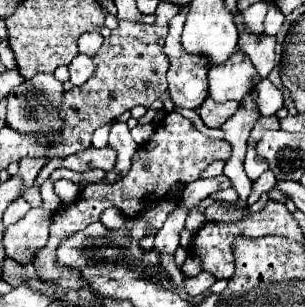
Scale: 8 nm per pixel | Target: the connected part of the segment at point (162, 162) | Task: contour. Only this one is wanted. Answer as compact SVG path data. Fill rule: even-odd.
M168 113L158 125L156 125L156 133L152 135L152 139L142 145L136 151L136 159L132 159L132 169L128 171L128 175L112 185L106 183L92 183L88 185L82 195L72 203L66 205L64 209L58 209L54 213L54 221L52 221L52 229L50 229L50 237L46 247L40 251L40 255L36 255L34 265L36 271L40 275L42 281L52 281L58 283L62 287L68 289L78 289L84 287L84 283L80 283L80 275L76 275L76 271L68 271L68 267L60 267L56 263L56 247L60 245L60 241L76 231L86 229L90 223L100 219L100 213L106 207L118 207L124 215L134 217L145 209L142 200L156 201L160 197L164 197L172 185L176 183L190 183L194 179L200 177L200 173L214 161L222 159L226 161L230 157L230 145L224 139L210 139L206 135L202 135L190 119L182 117L180 113Z

